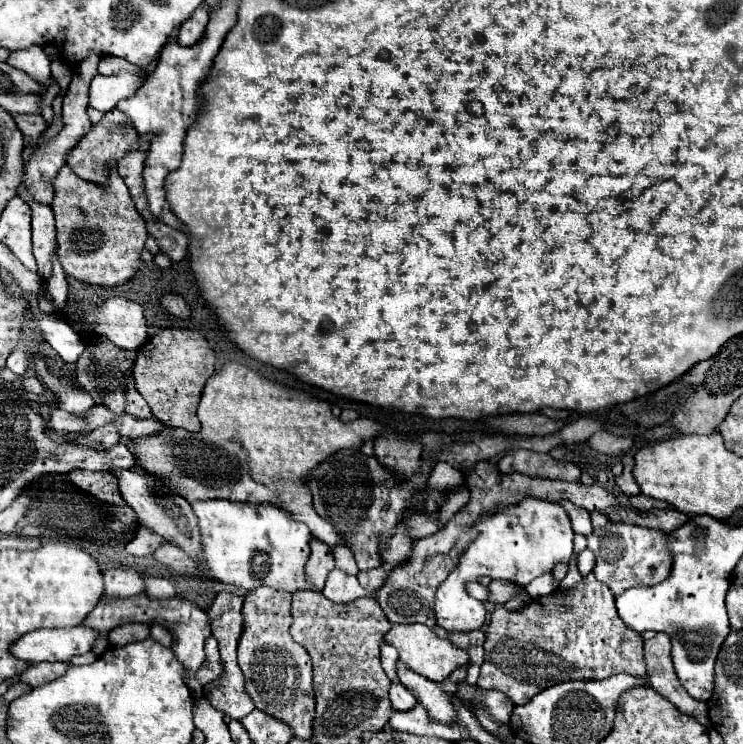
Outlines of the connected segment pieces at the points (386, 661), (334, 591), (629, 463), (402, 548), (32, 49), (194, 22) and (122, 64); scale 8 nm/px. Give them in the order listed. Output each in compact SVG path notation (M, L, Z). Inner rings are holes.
M383 642L383 646L381 646L381 664L383 664L383 670L387 672L387 676L393 684L399 684L399 676L397 676L397 670L395 670L397 668L397 658L399 658L397 650Z
M335 568L327 576L327 582L325 582L325 588L323 588L323 596L327 596L333 602L353 602L355 598L376 598L377 591L365 592L359 586L357 576L351 576L351 574Z
M623 456L623 474L615 478L615 484L621 488L621 492L625 492L627 496L635 496L641 494L635 478L633 478L633 456Z
M403 524L397 526L397 532L395 532L395 536L389 540L387 550L381 550L383 562L389 564L389 566L401 564L401 562L407 558L407 554L411 554L411 546L413 546L413 540L405 534Z
M29 46L19 52L11 52L7 64L11 64L17 70L25 70L29 76L33 76L37 82L47 82L51 78L49 70L49 58L45 56L41 46Z
M207 4L199 6L199 10L195 10L195 14L183 22L183 26L179 28L179 34L177 34L177 42L179 46L193 46L197 44L203 34L205 34L205 28L207 28L207 22L209 22L209 16L207 16Z
M103 56L99 62L99 74L115 74L119 72L119 68L135 68L135 66L117 56Z

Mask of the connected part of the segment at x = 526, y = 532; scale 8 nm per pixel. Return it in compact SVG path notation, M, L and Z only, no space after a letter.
M531 496L523 498L523 502L517 502L515 506L509 506L507 510L497 510L495 514L485 514L483 518L477 518L473 530L475 538L459 552L455 570L439 586L435 596L437 622L449 632L479 630L485 622L487 612L483 602L473 600L473 596L469 596L465 590L469 582L479 582L479 578L483 576L509 580L525 586L531 598L541 598L555 592L557 588L551 574L547 572L551 572L553 566L559 562L569 564L573 554L573 530L563 507Z

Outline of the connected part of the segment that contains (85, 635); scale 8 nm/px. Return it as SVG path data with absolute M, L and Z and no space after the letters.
M85 626L51 628L51 630L41 628L17 638L9 646L9 652L11 656L27 664L69 662L73 656L89 652L97 636L99 636L97 630Z

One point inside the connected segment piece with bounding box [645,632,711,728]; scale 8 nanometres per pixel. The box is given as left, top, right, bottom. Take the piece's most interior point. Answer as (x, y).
(657, 650)

